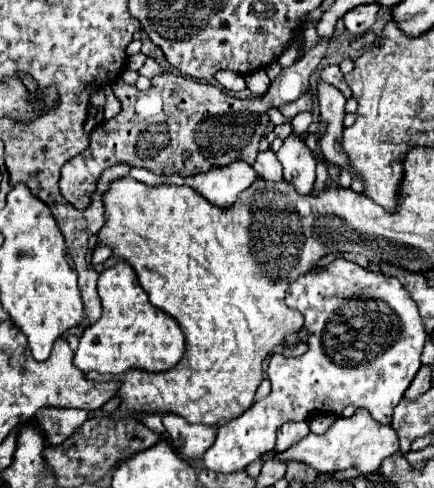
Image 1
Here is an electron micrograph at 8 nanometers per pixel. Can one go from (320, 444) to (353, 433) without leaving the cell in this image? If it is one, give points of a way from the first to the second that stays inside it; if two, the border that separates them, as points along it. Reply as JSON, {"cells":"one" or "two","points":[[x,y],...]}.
{"cells":"one","points":[[325,448]]}

